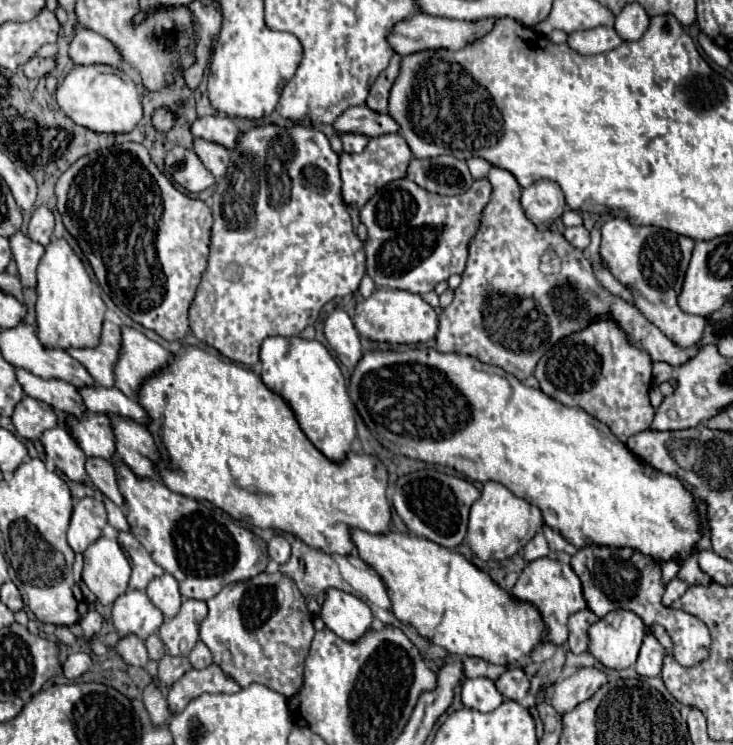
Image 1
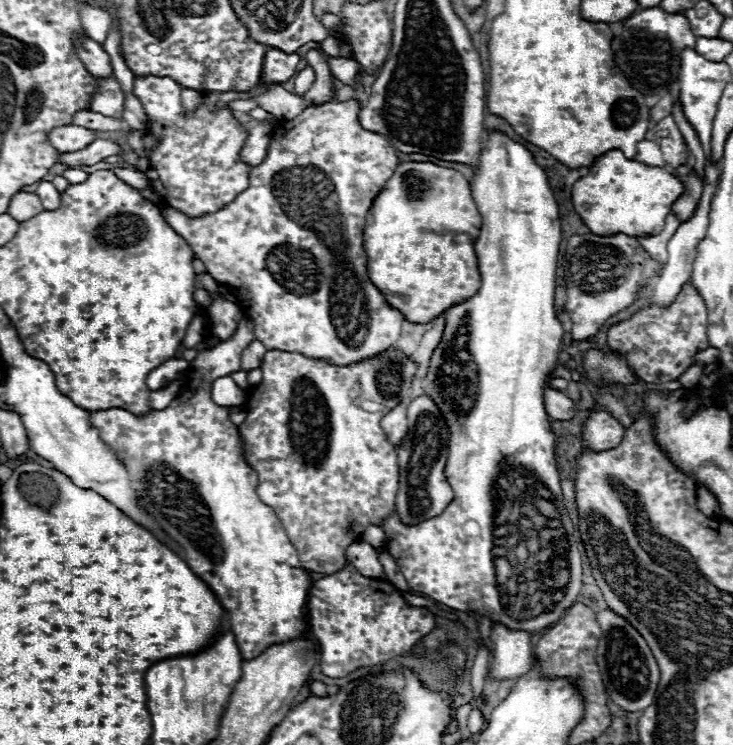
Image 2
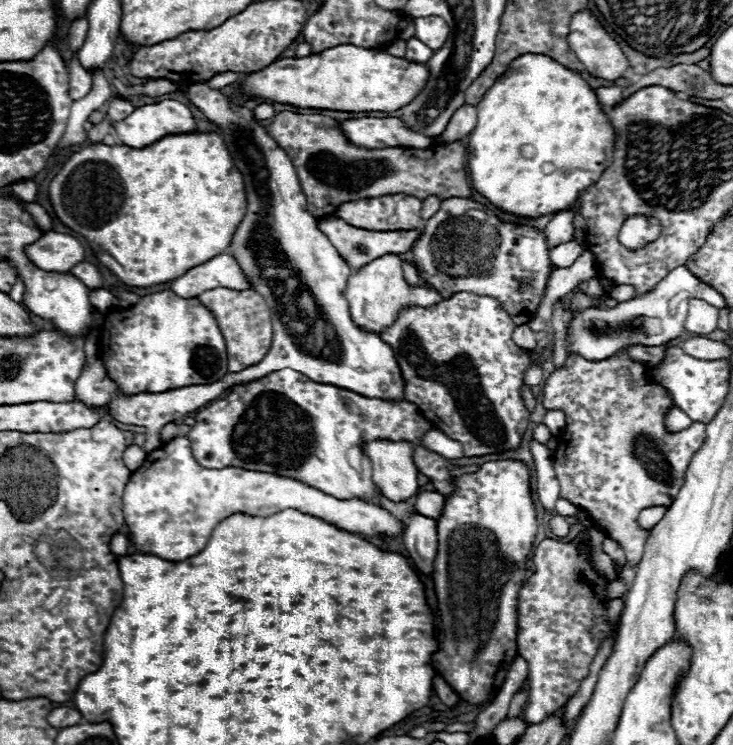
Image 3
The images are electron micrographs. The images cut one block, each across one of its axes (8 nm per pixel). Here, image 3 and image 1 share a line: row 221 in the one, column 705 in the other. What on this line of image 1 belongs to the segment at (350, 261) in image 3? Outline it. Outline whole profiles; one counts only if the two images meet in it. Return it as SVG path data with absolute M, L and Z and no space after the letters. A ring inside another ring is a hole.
M492 166L488 180L492 184L492 200L484 208L484 218L478 234L470 242L470 256L468 256L466 270L462 274L462 284L454 290L452 304L444 308L440 314L440 328L436 334L438 352L456 352L462 356L478 358L484 364L504 368L508 374L524 382L534 372L540 356L546 352L546 338L554 344L562 336L568 336L578 328L586 328L590 320L596 320L600 316L612 316L614 320L618 320L620 328L630 336L630 342L636 348L646 350L654 362L662 360L672 366L678 366L684 364L690 356L694 356L694 352L702 344L710 344L710 342L716 344L714 332L710 332L710 320L706 324L704 338L694 348L678 348L676 344L672 344L650 320L646 320L646 316L636 306L612 296L608 290L604 290L598 284L598 280L594 278L592 264L582 254L582 250L574 248L560 232L550 232L550 230L540 232L528 220L528 216L520 206L520 184L508 170Z

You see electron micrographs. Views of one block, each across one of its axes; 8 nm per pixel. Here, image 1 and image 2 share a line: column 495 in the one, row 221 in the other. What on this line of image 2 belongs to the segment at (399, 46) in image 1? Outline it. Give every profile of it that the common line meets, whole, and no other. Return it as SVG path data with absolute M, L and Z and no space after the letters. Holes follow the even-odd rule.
M28 192L14 194L10 200L10 206L8 206L8 214L12 214L18 222L26 222L28 218L32 218L40 212L44 212L40 198L36 194L28 194Z

